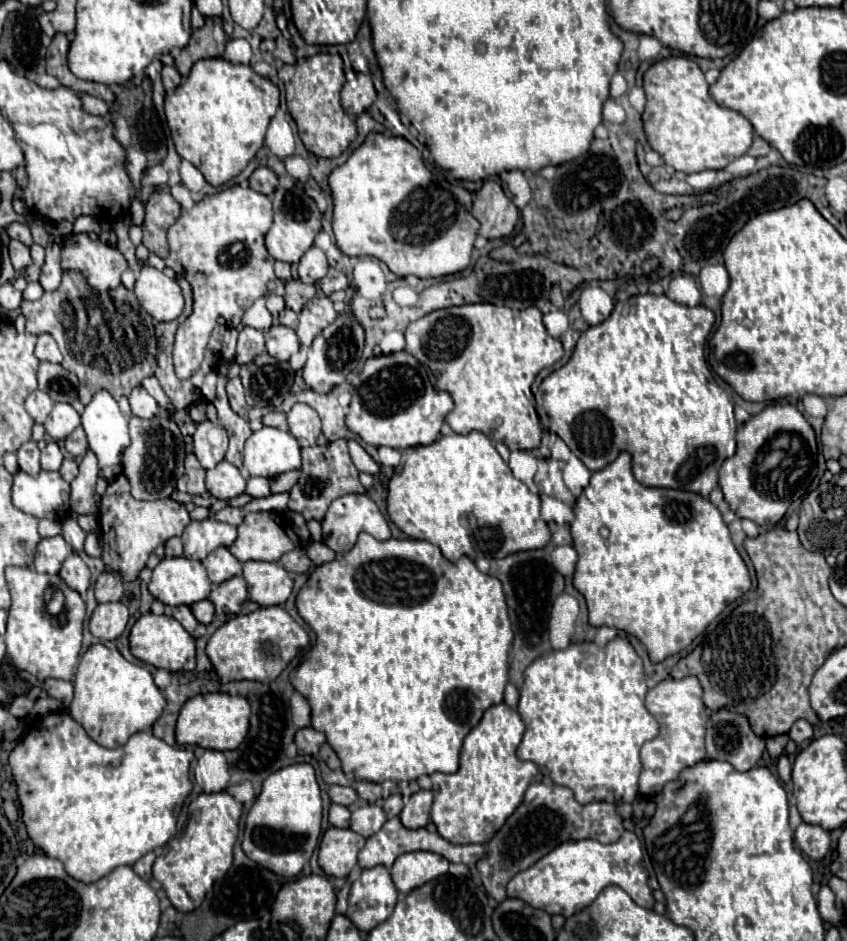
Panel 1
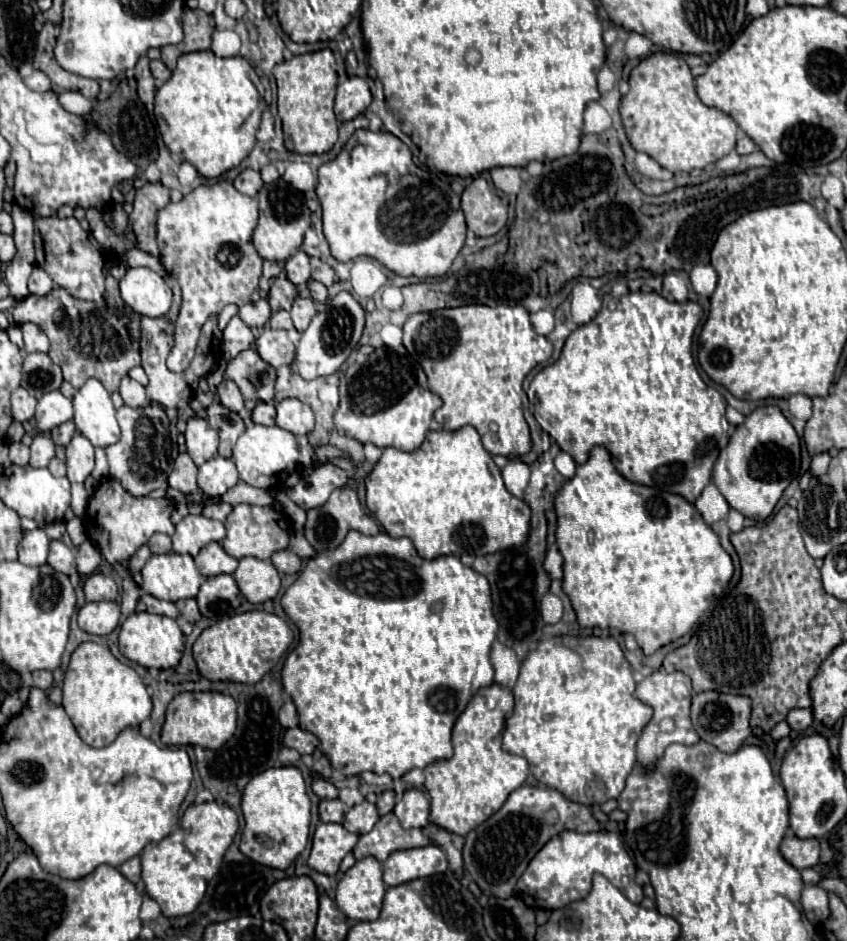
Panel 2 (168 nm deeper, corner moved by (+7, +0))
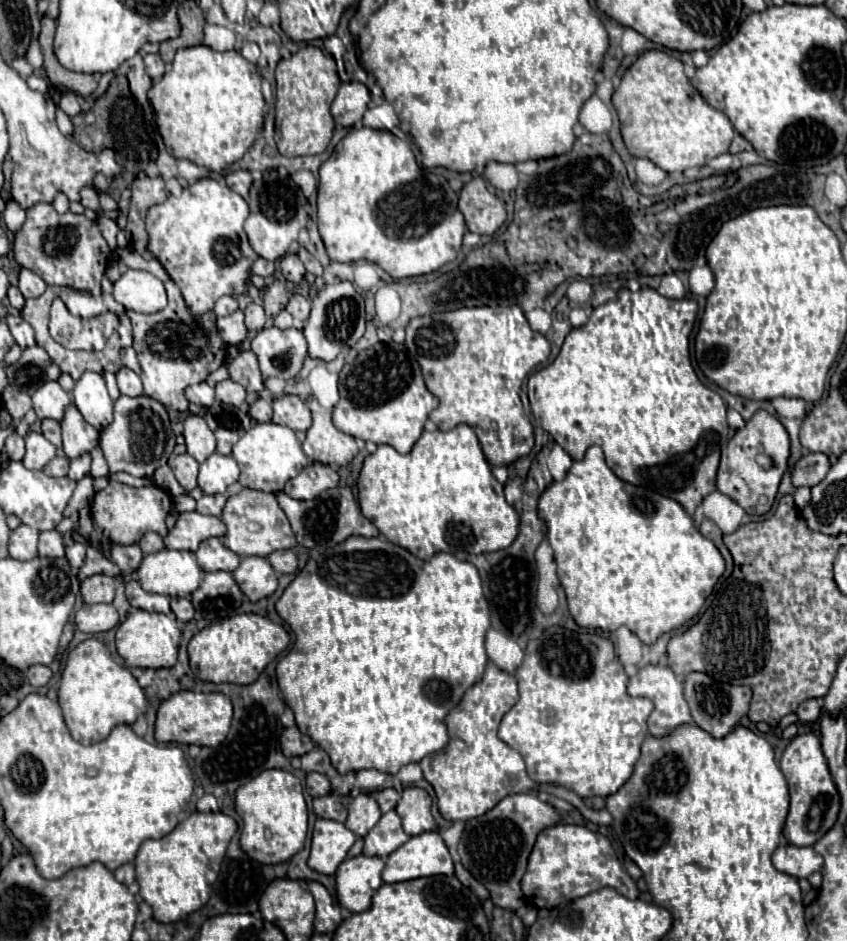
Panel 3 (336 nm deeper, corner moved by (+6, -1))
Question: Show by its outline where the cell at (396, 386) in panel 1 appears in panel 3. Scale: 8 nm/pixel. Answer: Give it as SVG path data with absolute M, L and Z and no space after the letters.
M378 343L356 357L354 369L338 385L340 401L334 407L334 425L364 441L390 445L398 453L408 453L424 431L424 423L438 399L426 389L418 361L398 343Z

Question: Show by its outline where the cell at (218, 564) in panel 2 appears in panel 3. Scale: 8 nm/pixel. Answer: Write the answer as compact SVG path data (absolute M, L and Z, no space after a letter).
M218 537L202 541L196 551L196 559L204 571L234 571L240 563L240 557L230 551Z

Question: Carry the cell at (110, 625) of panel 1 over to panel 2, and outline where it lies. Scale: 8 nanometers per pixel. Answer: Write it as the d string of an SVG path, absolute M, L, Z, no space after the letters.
M87 602L79 610L77 622L79 622L79 628L89 634L97 634L97 636L111 634L119 624L119 604L117 602Z

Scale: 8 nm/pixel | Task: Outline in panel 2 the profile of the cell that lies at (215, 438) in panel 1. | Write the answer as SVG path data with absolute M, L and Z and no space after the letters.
M189 418L187 420L187 454L193 458L197 466L207 462L209 458L217 456L217 446L219 446L219 434L209 426L207 420L201 418Z

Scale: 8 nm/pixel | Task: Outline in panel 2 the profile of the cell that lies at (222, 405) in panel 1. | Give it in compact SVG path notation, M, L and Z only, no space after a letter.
M221 402L211 404L207 408L209 414L209 424L219 432L221 442L219 442L219 456L223 458L231 458L231 450L237 442L237 438L245 432L243 420L239 418L239 414L227 410L225 406L221 406Z

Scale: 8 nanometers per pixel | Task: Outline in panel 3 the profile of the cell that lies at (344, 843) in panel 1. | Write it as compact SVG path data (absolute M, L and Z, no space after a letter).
M316 819L312 831L312 849L308 865L310 869L332 875L346 859L348 849L354 845L356 835L344 827L344 823L332 819Z

